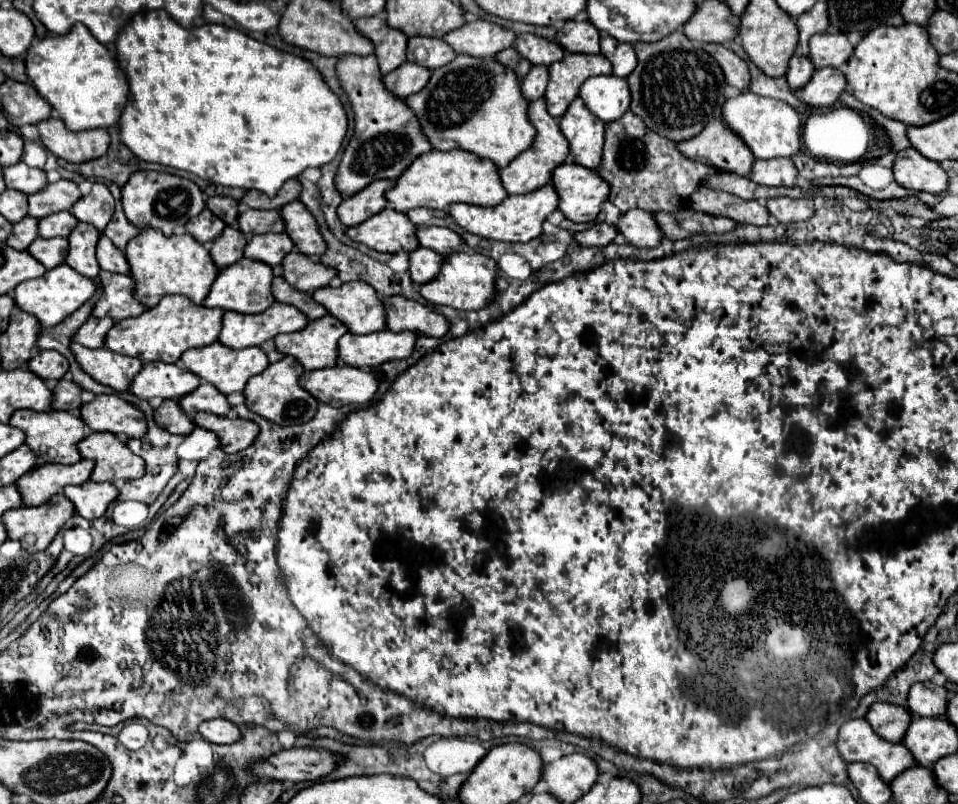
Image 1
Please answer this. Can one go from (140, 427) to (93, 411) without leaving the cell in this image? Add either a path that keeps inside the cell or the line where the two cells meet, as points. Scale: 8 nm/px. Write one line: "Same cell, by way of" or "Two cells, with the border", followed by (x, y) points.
Same cell, by way of (110, 425), (91, 413)

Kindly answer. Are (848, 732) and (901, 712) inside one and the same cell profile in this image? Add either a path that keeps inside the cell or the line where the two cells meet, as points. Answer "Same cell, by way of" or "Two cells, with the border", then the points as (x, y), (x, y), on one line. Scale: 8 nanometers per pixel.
Two cells, with the border (864, 718), (881, 739), (889, 743), (901, 743)

